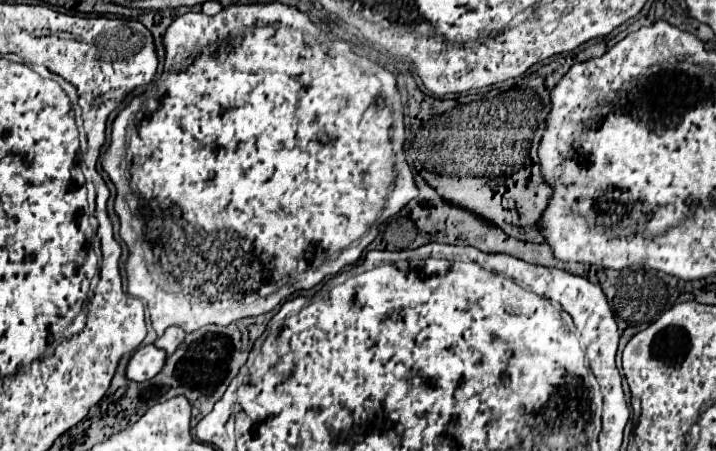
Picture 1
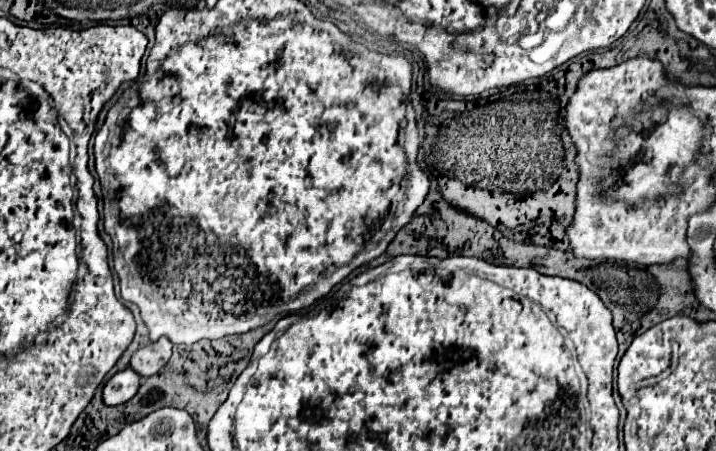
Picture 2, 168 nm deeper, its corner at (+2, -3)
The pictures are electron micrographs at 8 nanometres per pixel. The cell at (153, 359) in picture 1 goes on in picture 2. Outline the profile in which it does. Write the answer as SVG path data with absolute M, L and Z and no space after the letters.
M131 368L117 372L113 378L107 380L107 384L103 388L103 404L117 406L117 404L129 402L139 390L139 380L141 380L141 376L137 376Z

